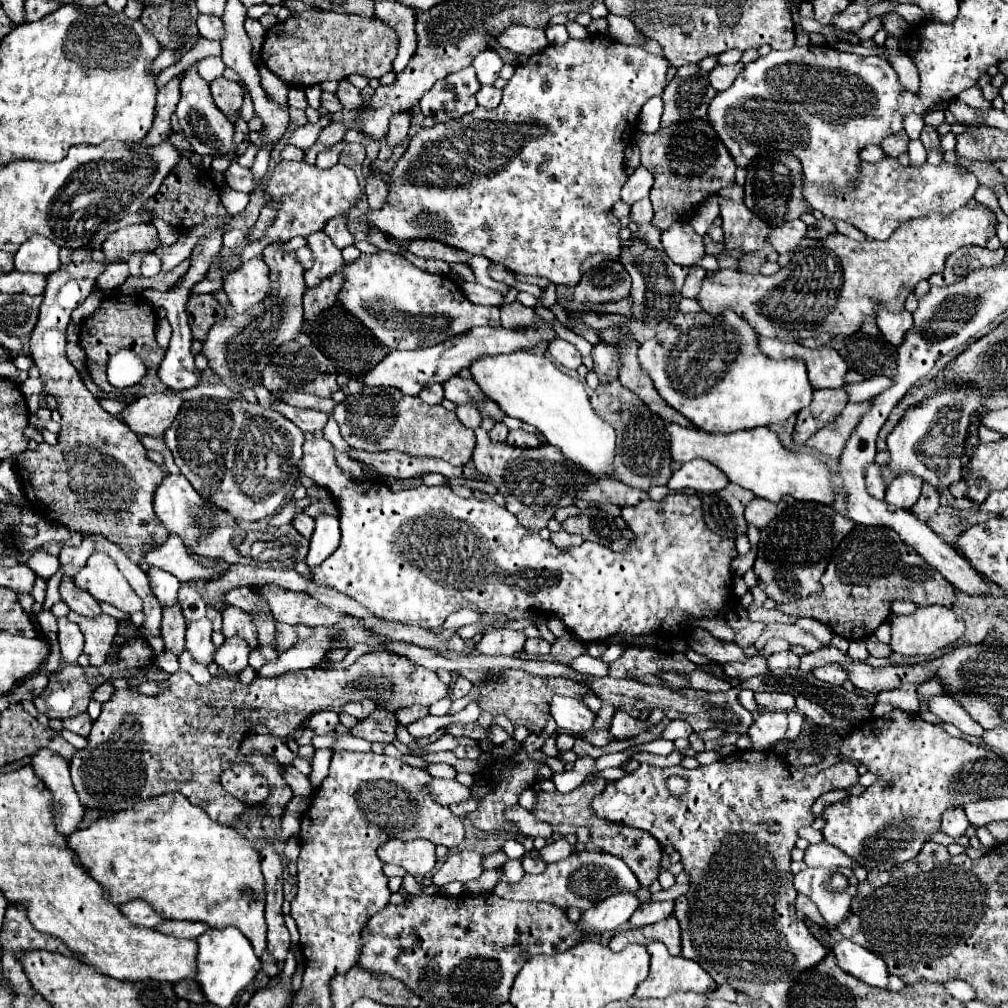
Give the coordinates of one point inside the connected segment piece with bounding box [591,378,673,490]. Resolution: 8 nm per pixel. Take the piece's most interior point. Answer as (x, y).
(642, 458)

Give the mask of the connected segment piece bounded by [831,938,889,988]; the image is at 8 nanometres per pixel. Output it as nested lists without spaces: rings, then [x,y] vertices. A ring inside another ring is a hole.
[[[843,938],[835,946],[831,946],[831,952],[835,954],[837,964],[841,966],[843,972],[859,978],[861,982],[865,982],[869,986],[887,988],[889,972],[887,972],[885,962],[877,954],[865,950],[863,946],[855,944],[847,938]]]

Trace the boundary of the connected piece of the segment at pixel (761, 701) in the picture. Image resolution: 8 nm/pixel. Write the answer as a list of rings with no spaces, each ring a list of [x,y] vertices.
[[[757,694],[755,702],[761,708],[767,710],[781,710],[781,712],[789,712],[795,706],[795,698],[789,694]]]

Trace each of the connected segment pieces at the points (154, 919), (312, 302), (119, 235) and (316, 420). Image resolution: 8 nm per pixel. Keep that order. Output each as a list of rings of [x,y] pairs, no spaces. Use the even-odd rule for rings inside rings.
[[[131,900],[131,902],[127,902],[127,904],[121,904],[119,908],[121,908],[121,912],[123,912],[129,920],[133,920],[133,922],[139,924],[139,926],[147,926],[147,928],[161,926],[161,924],[165,924],[165,922],[169,920],[169,918],[165,918],[163,914],[159,914],[153,906],[149,906],[149,904],[143,902],[143,900]]]
[[[343,268],[335,274],[331,274],[329,278],[323,278],[317,286],[307,288],[305,296],[303,296],[303,308],[305,308],[305,318],[307,320],[315,320],[325,308],[333,306],[333,302],[337,300],[337,292],[343,286]]]
[[[141,222],[111,232],[103,242],[103,252],[105,258],[117,258],[125,262],[129,254],[141,250],[155,250],[157,246],[159,246],[159,238],[155,226],[151,222]]]
[[[275,400],[273,408],[275,408],[279,414],[287,416],[289,420],[293,420],[293,422],[297,424],[301,430],[305,430],[305,432],[323,430],[323,426],[325,426],[325,424],[327,424],[327,420],[329,420],[329,414],[327,414],[327,412],[319,412],[319,410],[312,409],[293,408],[293,406],[289,406],[289,404],[281,402],[281,400]]]

